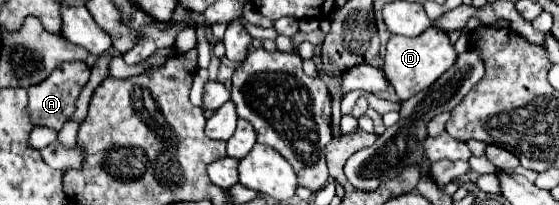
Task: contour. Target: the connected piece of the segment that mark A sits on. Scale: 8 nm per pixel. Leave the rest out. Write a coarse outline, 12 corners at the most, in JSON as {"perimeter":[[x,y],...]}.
{"perimeter":[[63,63],[27,89],[33,125],[59,131],[89,79],[87,63]]}

